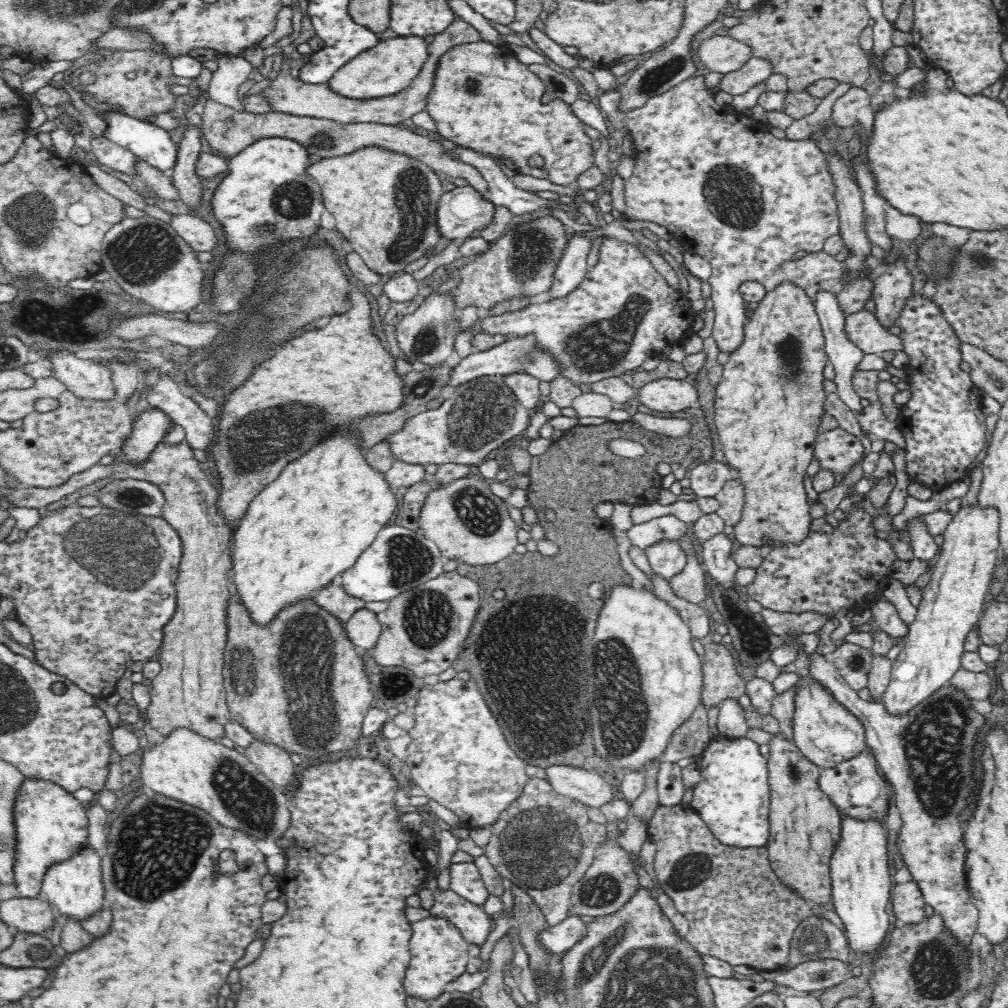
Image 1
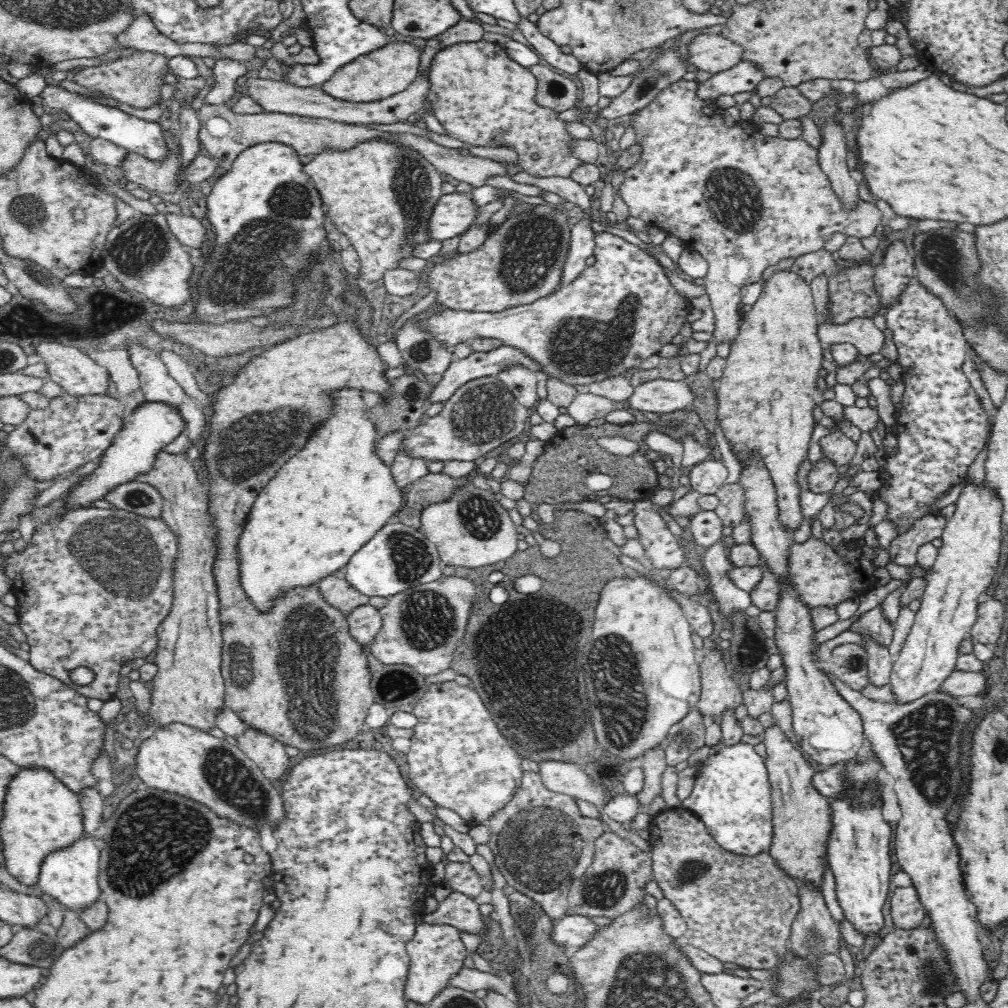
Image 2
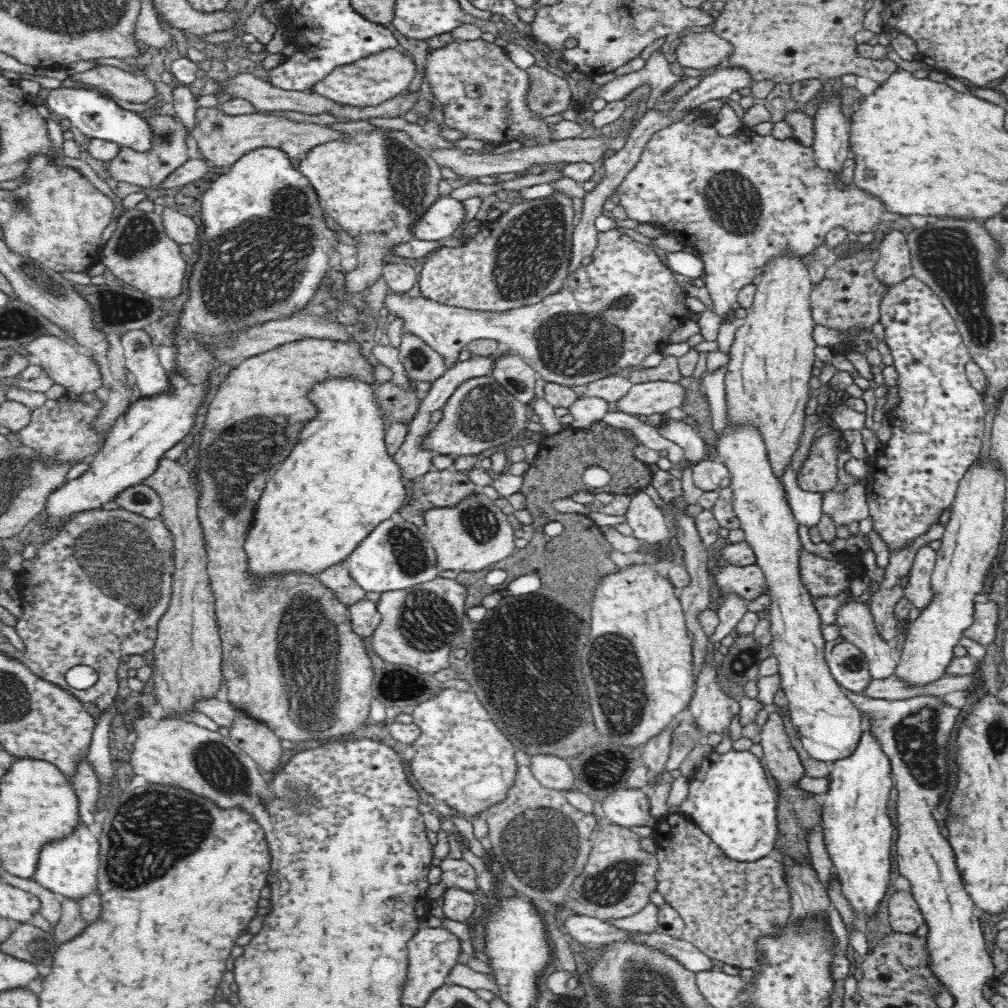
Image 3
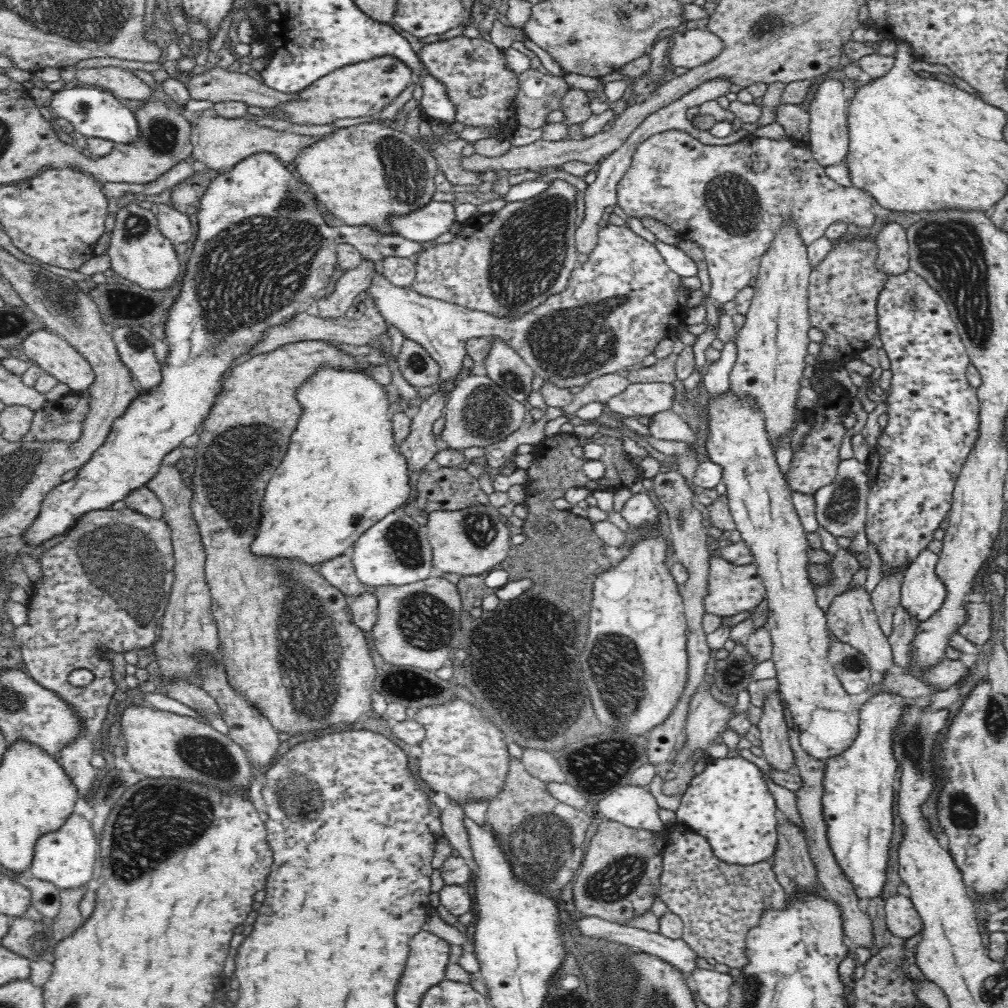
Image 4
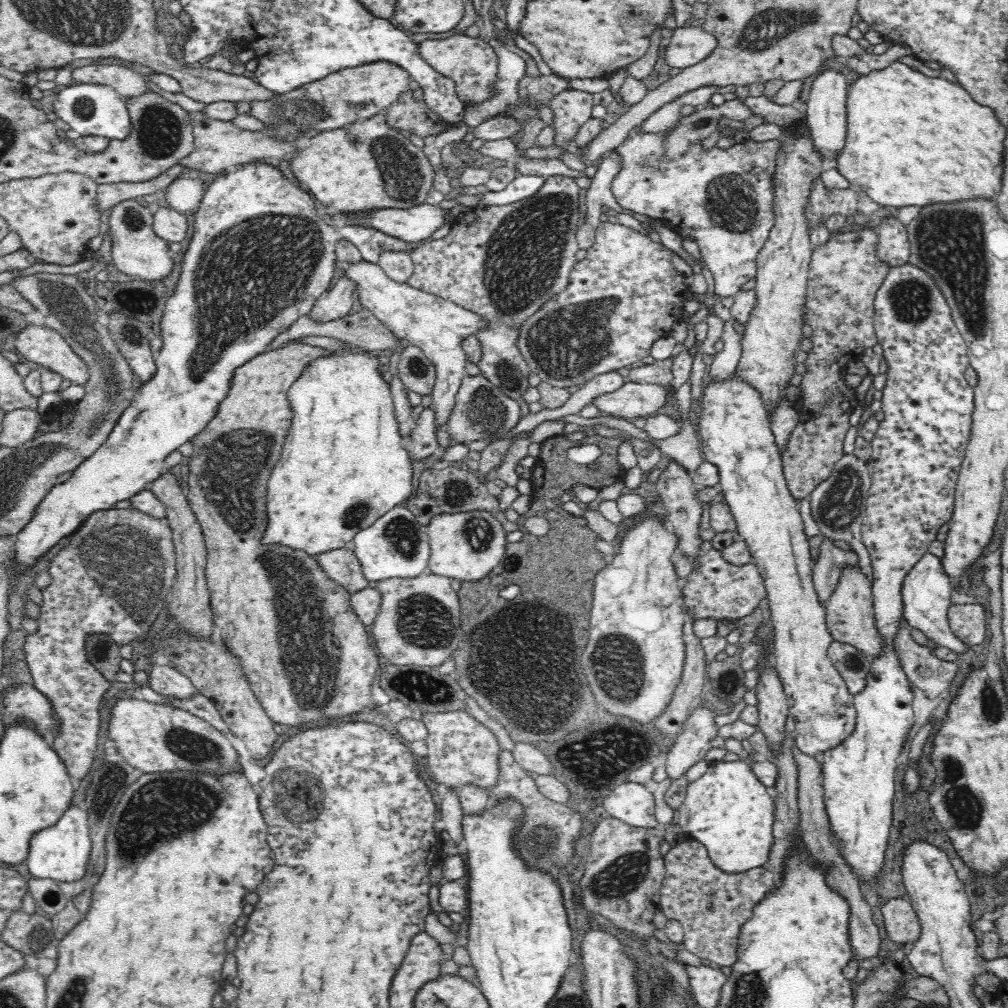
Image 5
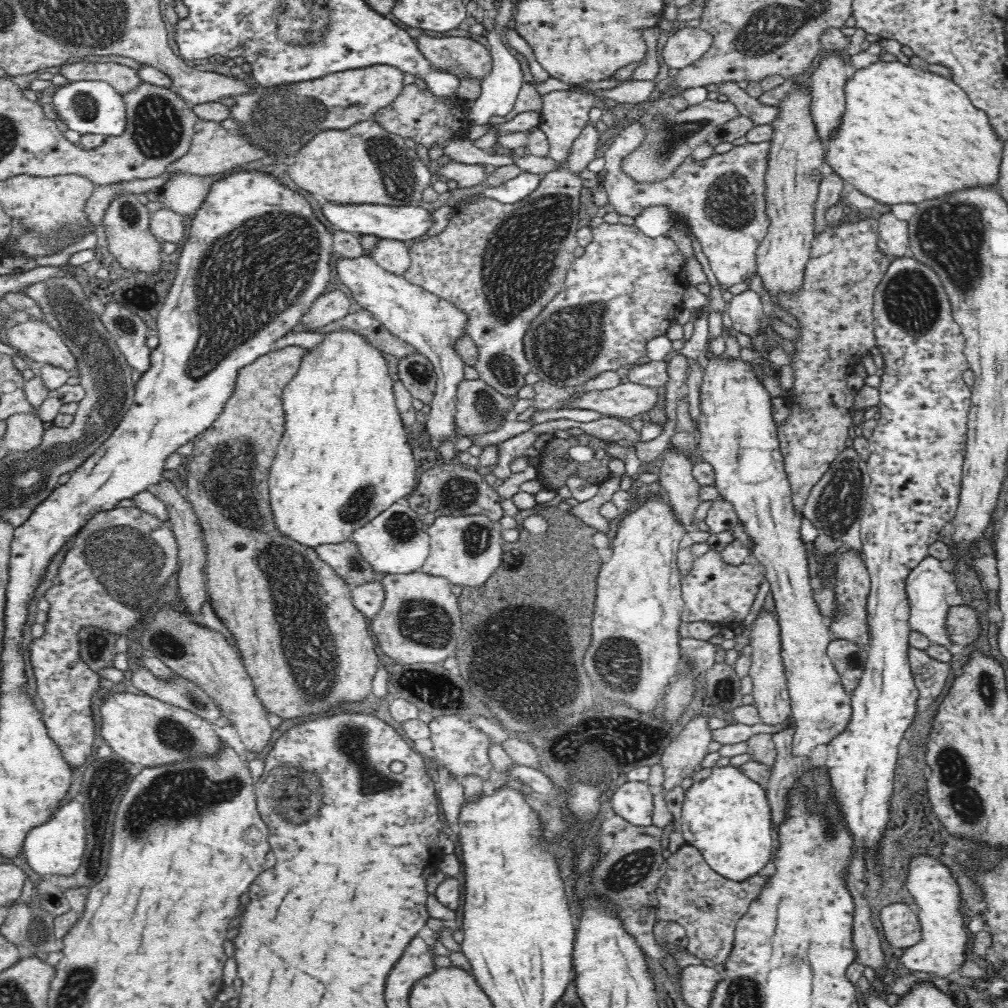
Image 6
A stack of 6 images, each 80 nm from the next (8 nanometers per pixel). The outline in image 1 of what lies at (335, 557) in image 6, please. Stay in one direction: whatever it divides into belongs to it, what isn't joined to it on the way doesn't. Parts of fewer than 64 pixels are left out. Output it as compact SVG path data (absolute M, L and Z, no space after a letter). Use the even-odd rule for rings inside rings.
M339 578L328 582L314 594L315 601L324 609L333 614L341 622L346 622L354 612L366 606L366 601L348 594L341 585Z

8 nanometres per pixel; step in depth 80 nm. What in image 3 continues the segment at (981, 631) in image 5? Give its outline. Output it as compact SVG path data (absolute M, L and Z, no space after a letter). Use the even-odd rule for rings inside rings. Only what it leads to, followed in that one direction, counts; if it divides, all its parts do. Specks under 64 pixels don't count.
M994 601L974 603L974 622L966 628L963 636L977 644L988 645L996 636L998 622L998 606Z

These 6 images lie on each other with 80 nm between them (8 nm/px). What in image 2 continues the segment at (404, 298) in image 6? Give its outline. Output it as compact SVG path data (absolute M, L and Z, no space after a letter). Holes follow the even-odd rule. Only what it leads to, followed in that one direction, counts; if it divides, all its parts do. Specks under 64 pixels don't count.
M608 232L596 233L596 244L592 266L588 266L570 284L560 286L557 292L536 300L536 302L518 303L504 310L487 312L466 312L450 308L436 311L435 304L414 316L422 331L432 335L440 347L452 352L458 343L471 342L475 338L498 339L501 344L512 346L532 358L540 367L540 375L554 378L572 386L588 385L592 382L617 376L625 371L635 371L642 361L652 354L660 352L664 344L670 344L672 337L678 334L690 311L688 300L680 296L670 283L661 264L645 250Z

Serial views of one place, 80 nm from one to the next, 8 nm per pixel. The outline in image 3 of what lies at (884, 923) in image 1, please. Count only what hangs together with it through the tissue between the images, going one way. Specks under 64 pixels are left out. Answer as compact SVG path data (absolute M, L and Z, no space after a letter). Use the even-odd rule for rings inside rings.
M865 724L855 752L831 761L829 768L828 791L820 797L821 831L826 851L833 862L835 874L841 880L844 896L847 896L855 914L874 914L890 882L890 850L892 850L894 826L887 808L889 794L895 784L894 777L892 777L892 765L888 756L884 755L882 746L878 743L878 737L872 735L872 725Z

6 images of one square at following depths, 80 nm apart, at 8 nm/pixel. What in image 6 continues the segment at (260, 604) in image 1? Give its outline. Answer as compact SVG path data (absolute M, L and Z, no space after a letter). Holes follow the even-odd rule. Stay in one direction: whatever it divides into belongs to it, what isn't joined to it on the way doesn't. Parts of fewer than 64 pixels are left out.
M349 328L321 332L321 338L318 344L306 350L298 372L284 386L281 399L286 432L270 468L269 502L272 502L278 530L314 549L320 544L348 540L356 528L376 519L394 502L408 497L417 485L416 462L408 443L410 435L395 403L384 352Z

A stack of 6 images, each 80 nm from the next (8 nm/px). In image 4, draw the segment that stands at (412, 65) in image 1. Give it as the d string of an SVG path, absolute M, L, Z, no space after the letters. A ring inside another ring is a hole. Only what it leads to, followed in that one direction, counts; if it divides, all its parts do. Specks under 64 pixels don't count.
M376 57L358 64L336 69L310 84L308 88L296 92L298 98L284 100L272 108L273 113L278 112L280 119L294 125L322 125L332 126L340 118L358 118L360 116L374 116L386 108L396 97L399 97L406 88L414 82L412 71L396 57Z

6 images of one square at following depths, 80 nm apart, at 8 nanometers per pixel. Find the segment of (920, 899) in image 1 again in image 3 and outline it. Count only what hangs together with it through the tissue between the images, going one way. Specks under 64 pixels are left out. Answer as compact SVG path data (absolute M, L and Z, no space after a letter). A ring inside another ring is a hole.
M896 891L888 900L889 924L893 931L910 934L915 933L925 924L918 903L911 892Z

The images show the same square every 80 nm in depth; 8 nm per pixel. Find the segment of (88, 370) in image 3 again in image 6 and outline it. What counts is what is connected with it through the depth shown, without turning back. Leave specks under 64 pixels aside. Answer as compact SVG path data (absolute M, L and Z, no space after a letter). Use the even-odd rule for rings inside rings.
M31 317L25 322L17 322L4 328L1 338L36 362L54 364L73 376L77 374L76 357L46 320Z

